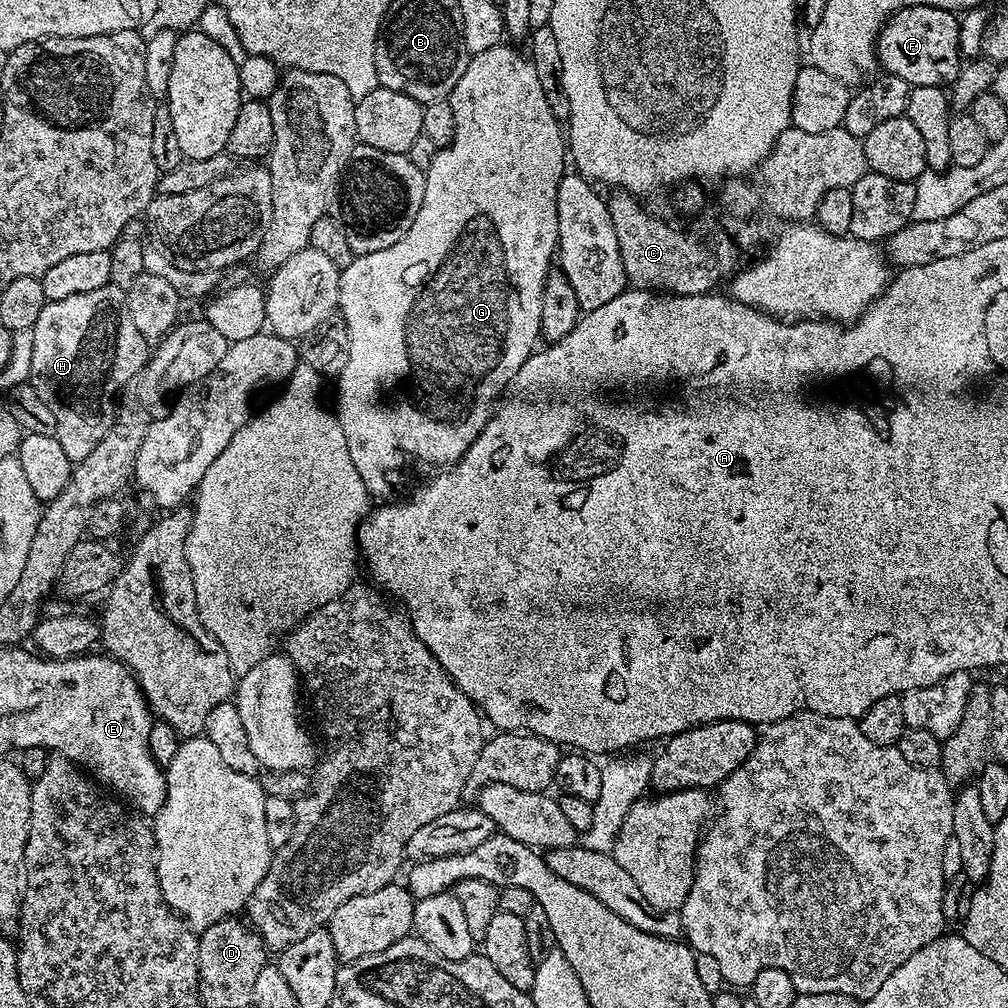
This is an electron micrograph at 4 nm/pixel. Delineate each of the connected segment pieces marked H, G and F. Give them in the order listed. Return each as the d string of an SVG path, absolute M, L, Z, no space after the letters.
M110 283L102 286L102 290L90 290L87 294L74 294L71 298L48 301L42 310L42 314L38 314L38 322L30 330L30 339L32 341L32 361L30 362L32 374L30 382L34 386L34 390L38 390L38 394L42 394L42 398L48 403L50 410L54 410L54 422L56 423L55 438L62 446L66 458L70 458L73 462L86 458L86 454L90 454L90 450L94 450L94 446L98 446L98 442L102 442L102 438L106 438L106 430L110 430L110 426L114 422L118 407L116 395L119 394L120 387L132 375L133 379L143 369L150 355L149 341L144 340L142 334L138 334L134 321L130 319L130 310L126 306L125 289L119 288L117 284Z
M500 48L482 50L482 54L469 59L462 78L458 78L458 86L454 86L450 97L456 123L454 138L447 148L437 151L434 162L430 162L426 169L426 194L422 210L418 210L418 218L414 218L414 226L410 226L402 242L394 242L394 246L386 246L386 250L378 250L374 254L356 256L350 266L342 269L340 274L338 308L350 330L350 362L346 362L346 370L342 370L342 374L335 381L334 411L336 421L342 426L342 434L346 434L346 446L350 450L354 470L358 470L362 482L373 497L384 496L391 490L392 472L403 466L404 456L408 460L417 460L420 464L433 464L433 469L436 470L457 464L462 454L466 454L466 450L474 442L474 438L482 434L498 401L505 395L508 383L514 378L514 374L518 374L518 370L522 370L522 362L526 362L526 358L530 358L532 353L537 351L536 340L541 339L544 279L553 267L560 243L558 186L560 179L566 175L566 136L562 131L561 121L556 120L550 110L550 102L546 102L542 82L538 82L538 70L532 65L531 59L527 55L500 54Z
M914 6L895 12L880 30L880 38L876 41L878 64L887 75L902 78L913 86L951 85L955 76L960 73L962 57L960 54L960 21L957 13L947 12L941 8L930 6Z

